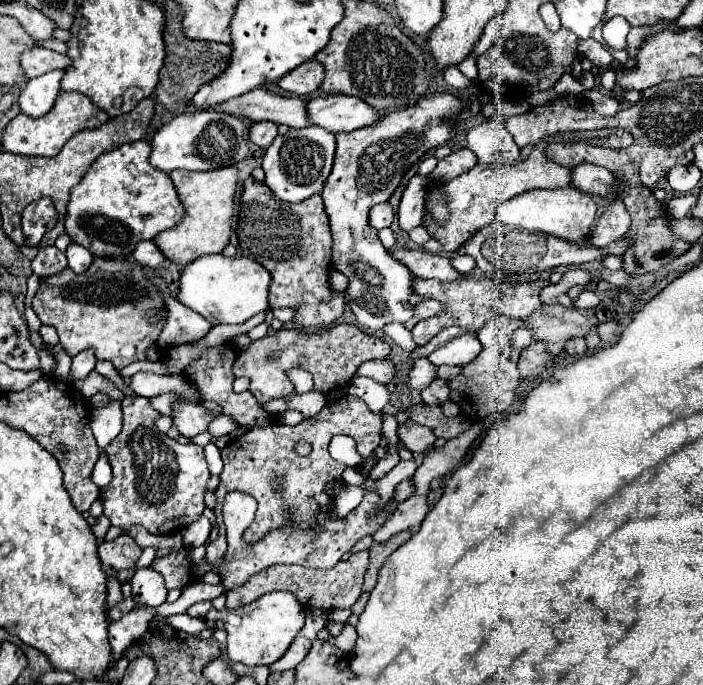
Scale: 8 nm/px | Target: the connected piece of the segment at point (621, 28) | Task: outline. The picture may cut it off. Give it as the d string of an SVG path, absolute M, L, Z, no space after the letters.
M615 16L603 25L602 36L610 47L625 49L627 46L627 35L631 28L626 19L621 16Z

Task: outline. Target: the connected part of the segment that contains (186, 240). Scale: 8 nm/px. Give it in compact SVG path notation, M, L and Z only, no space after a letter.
M236 166L216 168L208 172L190 172L190 170L172 170L170 178L174 188L184 204L184 218L170 230L154 236L154 244L158 244L160 252L166 260L174 264L190 264L198 256L218 254L226 248L230 240L230 222L234 212L234 194L236 194Z

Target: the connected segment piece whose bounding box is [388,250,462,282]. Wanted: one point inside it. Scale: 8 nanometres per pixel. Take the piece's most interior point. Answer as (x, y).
(423, 264)

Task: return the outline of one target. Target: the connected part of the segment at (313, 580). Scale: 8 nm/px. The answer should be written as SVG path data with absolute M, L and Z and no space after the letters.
M356 552L350 554L348 560L338 562L330 570L310 570L302 566L270 566L256 576L250 576L246 584L232 588L226 592L226 606L228 608L240 608L244 604L250 604L258 596L270 592L270 590L288 590L292 592L298 602L304 608L322 608L322 610L334 610L334 608L350 608L362 594L362 580L368 568L368 552Z

